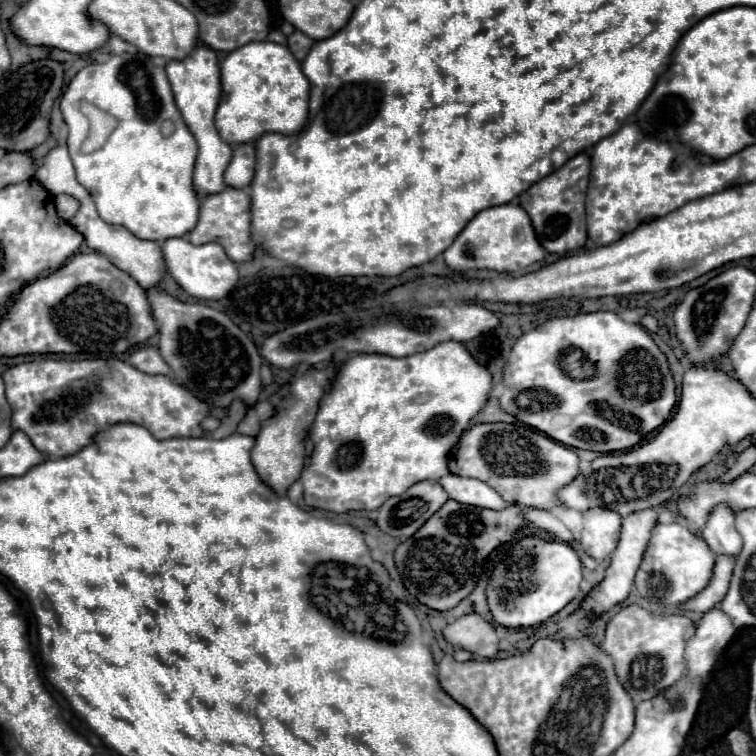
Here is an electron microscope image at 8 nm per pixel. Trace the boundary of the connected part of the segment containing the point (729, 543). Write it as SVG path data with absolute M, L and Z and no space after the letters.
M720 503L712 509L702 529L702 537L716 555L740 553L742 537L736 529L736 513L728 503Z

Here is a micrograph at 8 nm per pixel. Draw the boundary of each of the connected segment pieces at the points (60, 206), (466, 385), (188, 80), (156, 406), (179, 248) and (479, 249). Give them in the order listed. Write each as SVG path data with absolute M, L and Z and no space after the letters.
M58 195L58 197L56 197L56 211L58 211L58 215L62 215L62 219L66 219L66 221L70 221L70 219L76 215L78 207L80 207L80 203L78 203L78 199L74 199L72 195Z
M458 341L440 343L438 347L432 347L430 351L414 353L408 357L390 357L390 355L378 355L378 353L350 353L340 365L340 373L334 379L332 391L328 391L320 403L320 411L316 415L316 427L312 425L312 429L310 429L314 453L312 453L308 469L304 469L302 477L300 477L304 483L306 505L316 507L316 509L328 509L334 513L346 513L350 509L372 511L372 509L378 509L388 497L402 495L402 491L408 491L414 483L420 483L422 479L434 479L434 481L442 479L444 475L450 473L448 471L448 451L458 443L464 429L468 429L468 423L486 407L490 391L492 391L492 373L472 357L472 353L466 349L466 345L462 345Z
M196 47L186 59L182 61L168 61L166 63L168 81L174 91L176 107L182 113L184 123L188 125L190 133L196 137L198 143L198 157L196 157L196 169L194 169L194 191L202 195L222 193L226 189L224 183L224 171L232 159L232 147L220 139L214 115L220 101L220 65L216 59L216 53L210 47Z
M36 359L10 367L2 377L12 407L12 429L22 429L50 459L76 455L96 433L116 423L142 425L156 439L200 437L200 423L210 415L210 405L170 375L146 375L118 359Z
M174 237L174 239L166 239L162 243L162 253L164 253L168 273L192 297L206 299L206 301L212 301L212 299L218 301L218 299L224 299L238 283L238 267L226 255L224 247L218 245L218 243L192 245L184 237Z
M506 203L480 211L444 251L444 259L452 269L460 271L498 271L518 273L546 257L546 249L538 241L528 213L518 203Z

